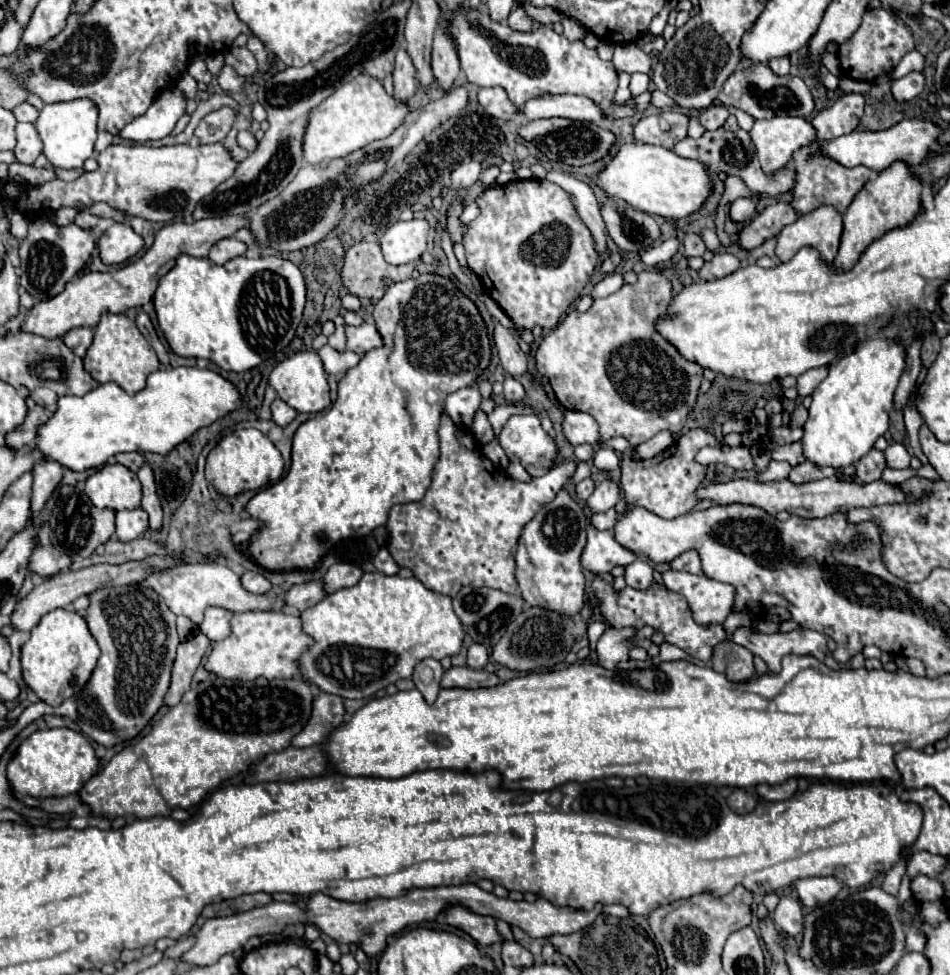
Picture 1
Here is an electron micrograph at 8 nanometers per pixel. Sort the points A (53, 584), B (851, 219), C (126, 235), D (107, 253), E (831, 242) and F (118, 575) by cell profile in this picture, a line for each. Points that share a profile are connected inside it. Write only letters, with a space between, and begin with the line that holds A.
A F
B
C D
E

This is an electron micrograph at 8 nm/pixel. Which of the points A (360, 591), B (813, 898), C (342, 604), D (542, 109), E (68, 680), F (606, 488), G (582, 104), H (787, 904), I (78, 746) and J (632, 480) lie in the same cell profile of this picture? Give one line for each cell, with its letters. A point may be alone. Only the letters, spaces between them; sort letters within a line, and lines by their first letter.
A C
B
D G
E
F
H
I
J

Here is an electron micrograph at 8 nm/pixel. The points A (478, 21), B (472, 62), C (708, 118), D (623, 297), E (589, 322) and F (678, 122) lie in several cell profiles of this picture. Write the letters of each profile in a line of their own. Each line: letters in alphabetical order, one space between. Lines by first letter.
A B
C
D E
F

